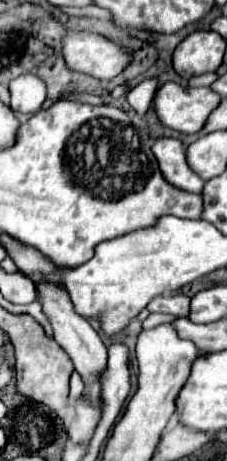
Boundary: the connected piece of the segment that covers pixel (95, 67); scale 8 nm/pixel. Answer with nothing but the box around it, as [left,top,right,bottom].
[62,32,130,82]

